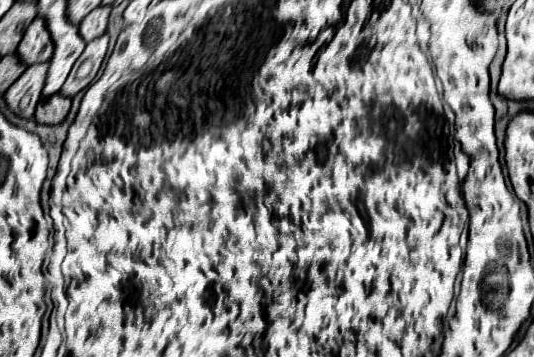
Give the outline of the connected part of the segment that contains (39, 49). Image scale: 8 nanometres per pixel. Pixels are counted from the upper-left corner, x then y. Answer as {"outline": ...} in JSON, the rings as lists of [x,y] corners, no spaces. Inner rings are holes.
{"outline":[[[35,17],[31,25],[25,29],[25,35],[17,47],[17,53],[25,65],[43,63],[53,57],[53,41],[45,23],[41,23],[41,19]]]}

